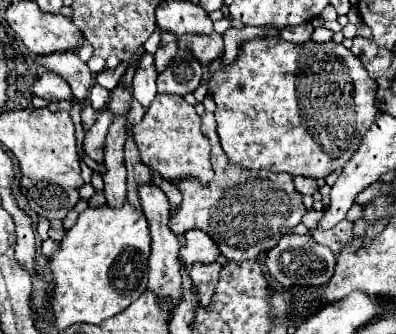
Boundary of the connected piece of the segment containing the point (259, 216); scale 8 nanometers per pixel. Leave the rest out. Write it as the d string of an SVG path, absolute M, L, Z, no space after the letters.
M205 112L201 116L201 130L211 142L211 164L215 176L209 186L201 186L197 180L183 180L177 184L183 194L183 202L171 216L169 228L175 234L183 234L193 228L207 232L227 260L243 262L257 258L261 252L273 248L277 240L285 236L285 232L293 232L293 228L301 222L303 214L307 212L301 194L295 190L293 178L289 174L247 170L231 164L219 144L213 114Z

